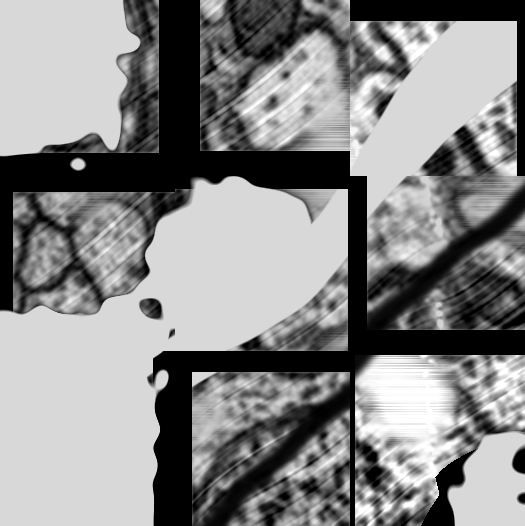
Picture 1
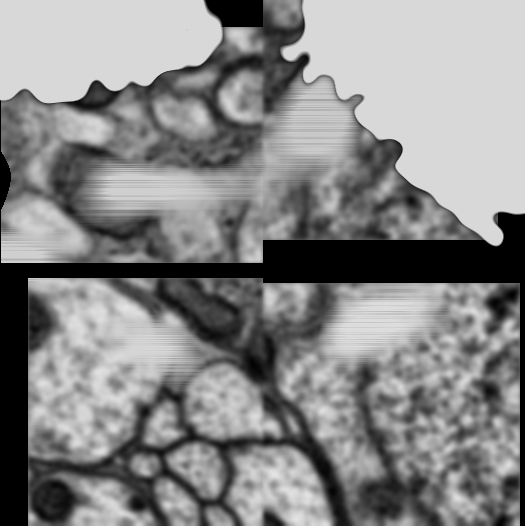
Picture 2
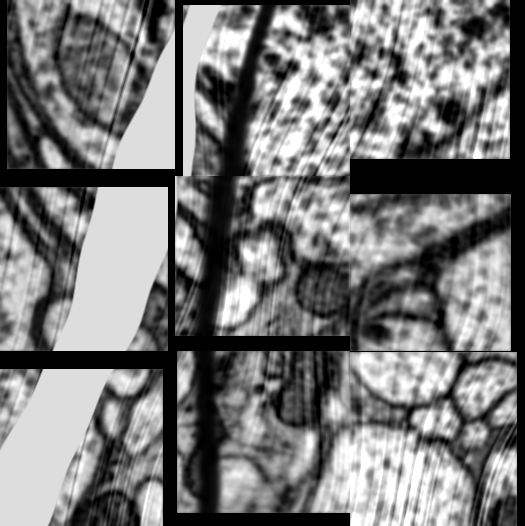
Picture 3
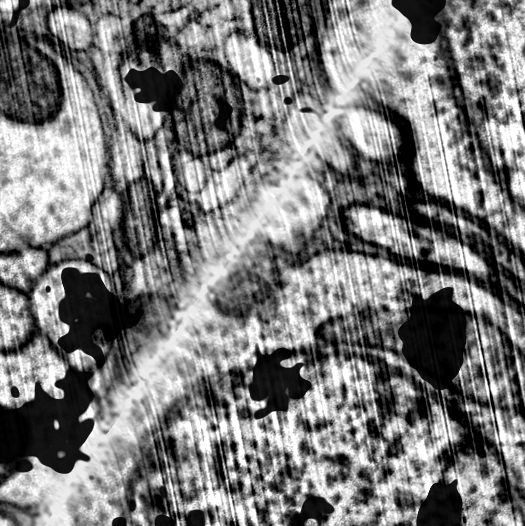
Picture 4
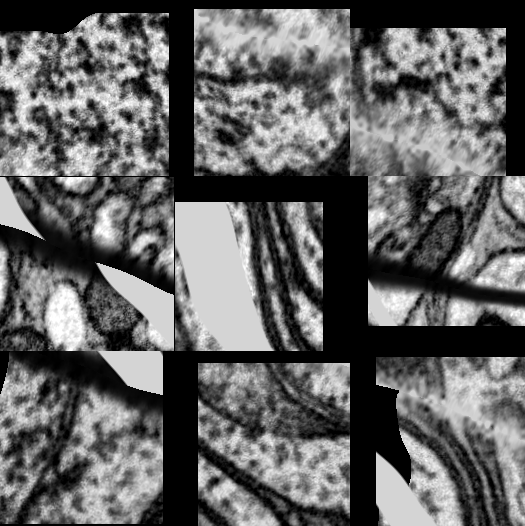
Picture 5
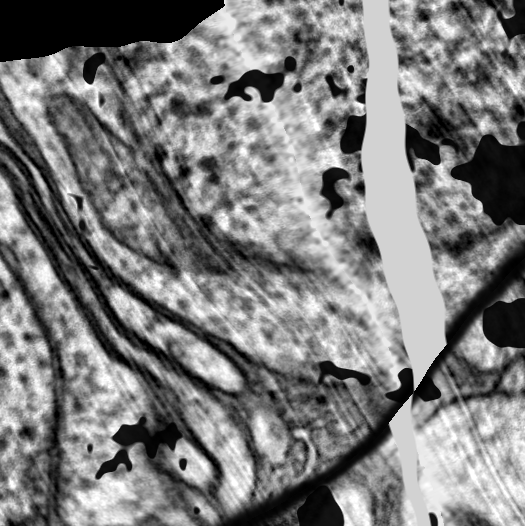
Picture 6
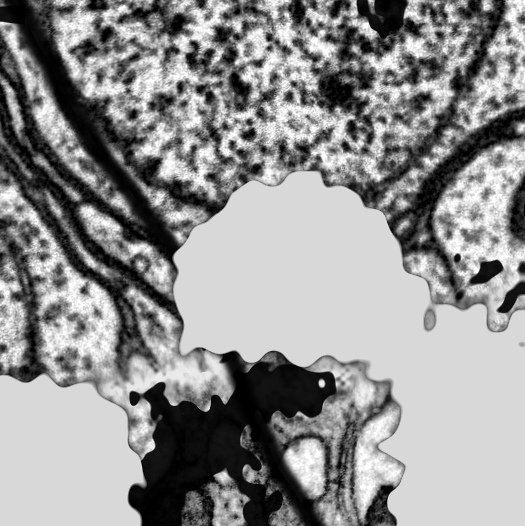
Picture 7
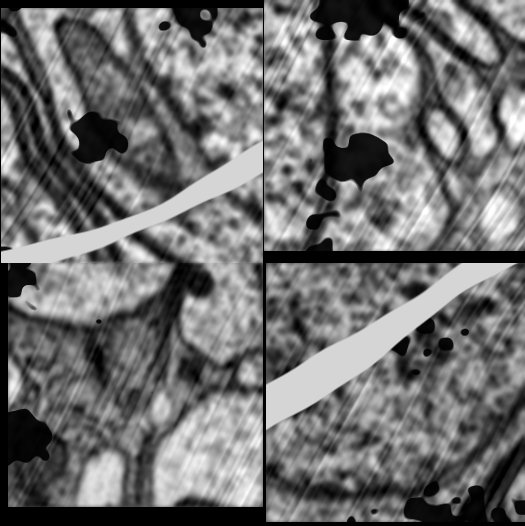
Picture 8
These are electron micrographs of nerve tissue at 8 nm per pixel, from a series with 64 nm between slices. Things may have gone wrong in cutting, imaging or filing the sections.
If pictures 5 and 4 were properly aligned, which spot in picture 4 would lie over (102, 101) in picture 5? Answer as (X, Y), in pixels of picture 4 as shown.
(245, 513)

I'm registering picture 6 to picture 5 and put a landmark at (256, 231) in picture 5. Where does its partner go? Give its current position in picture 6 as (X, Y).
(53, 250)

